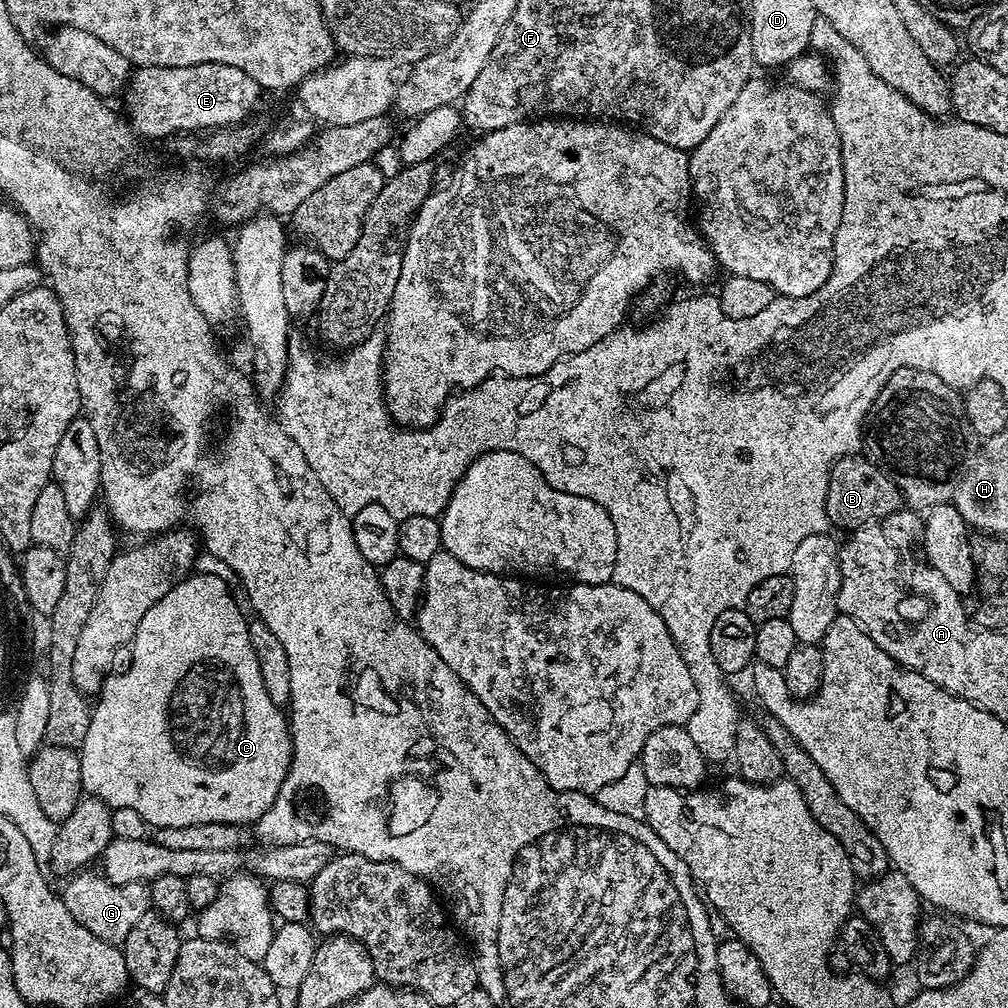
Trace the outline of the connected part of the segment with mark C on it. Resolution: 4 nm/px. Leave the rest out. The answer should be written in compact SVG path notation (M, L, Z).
M190 574L182 583L176 584L170 590L170 594L166 594L166 598L162 598L158 602L154 602L154 606L150 606L150 610L146 610L146 618L142 618L142 622L138 622L138 630L136 637L133 638L130 651L132 651L132 661L128 664L125 672L117 671L115 674L109 675L104 681L104 685L100 687L98 699L95 701L92 709L92 717L90 718L90 730L86 730L86 738L79 746L80 761L82 762L82 786L84 792L89 797L96 797L107 804L109 808L129 808L130 810L138 810L138 814L142 814L142 818L153 829L165 828L166 826L198 826L198 822L226 822L227 824L242 824L245 826L255 825L258 818L262 818L262 814L266 814L266 810L270 810L270 806L274 806L274 798L278 798L278 790L282 790L282 782L288 773L288 767L292 761L292 734L290 731L290 720L286 715L285 709L281 705L270 702L270 694L266 694L266 685L262 683L262 670L258 670L258 658L254 654L254 646L250 642L250 634L248 633L249 621L244 620L244 616L240 613L238 605L232 601L232 592L228 589L228 584L220 576L196 576Z

